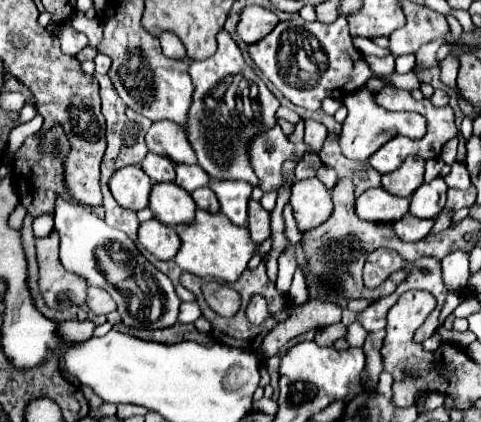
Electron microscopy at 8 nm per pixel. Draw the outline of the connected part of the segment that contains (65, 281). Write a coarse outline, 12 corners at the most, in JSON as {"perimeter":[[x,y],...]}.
{"perimeter":[[55,229],[37,239],[39,287],[51,309],[85,303],[89,283],[59,263]]}

